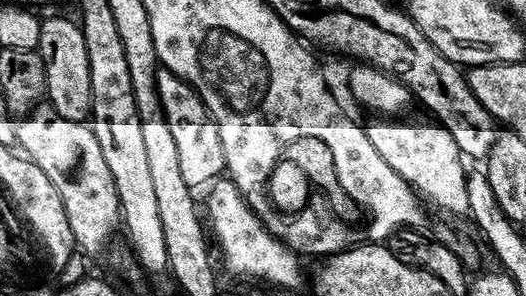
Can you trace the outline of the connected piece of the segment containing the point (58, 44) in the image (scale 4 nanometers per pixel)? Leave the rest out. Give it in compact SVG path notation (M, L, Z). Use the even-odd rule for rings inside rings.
M46 19L41 22L41 37L37 48L45 65L46 98L55 112L69 121L83 121L91 110L89 85L89 53L85 49L82 26L69 19Z

